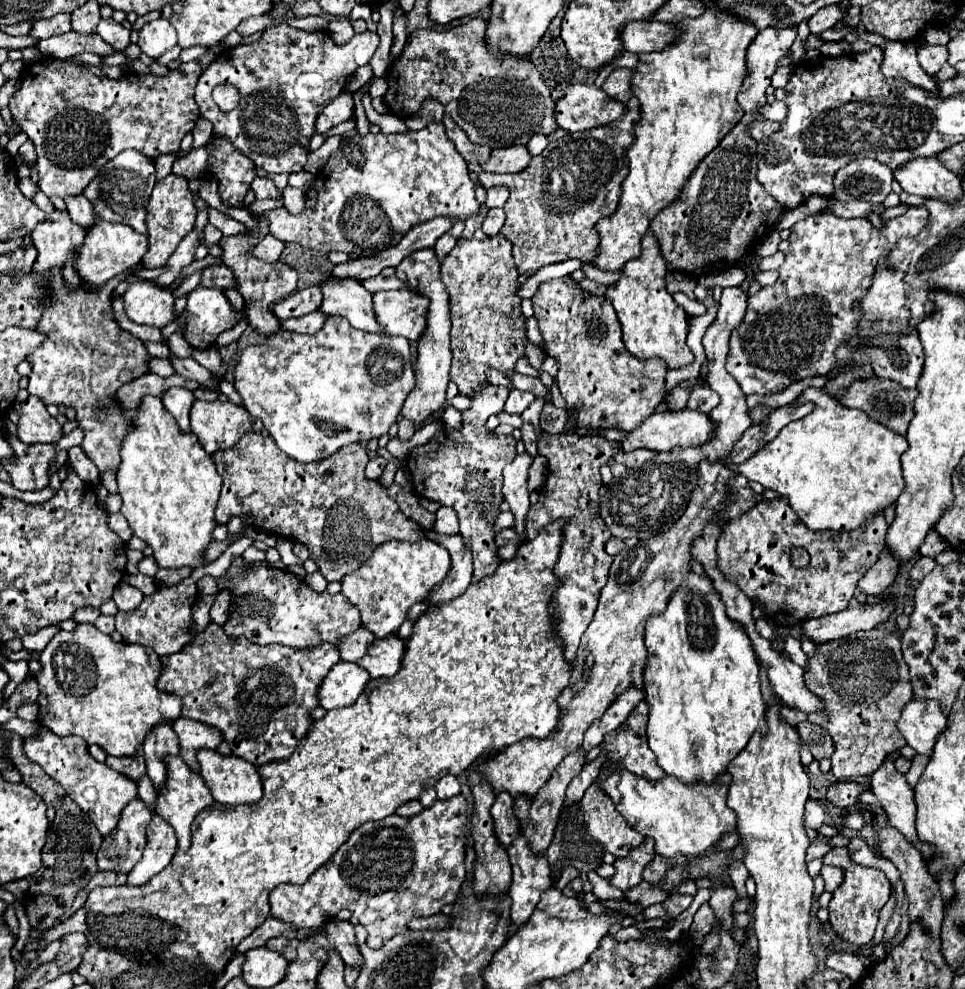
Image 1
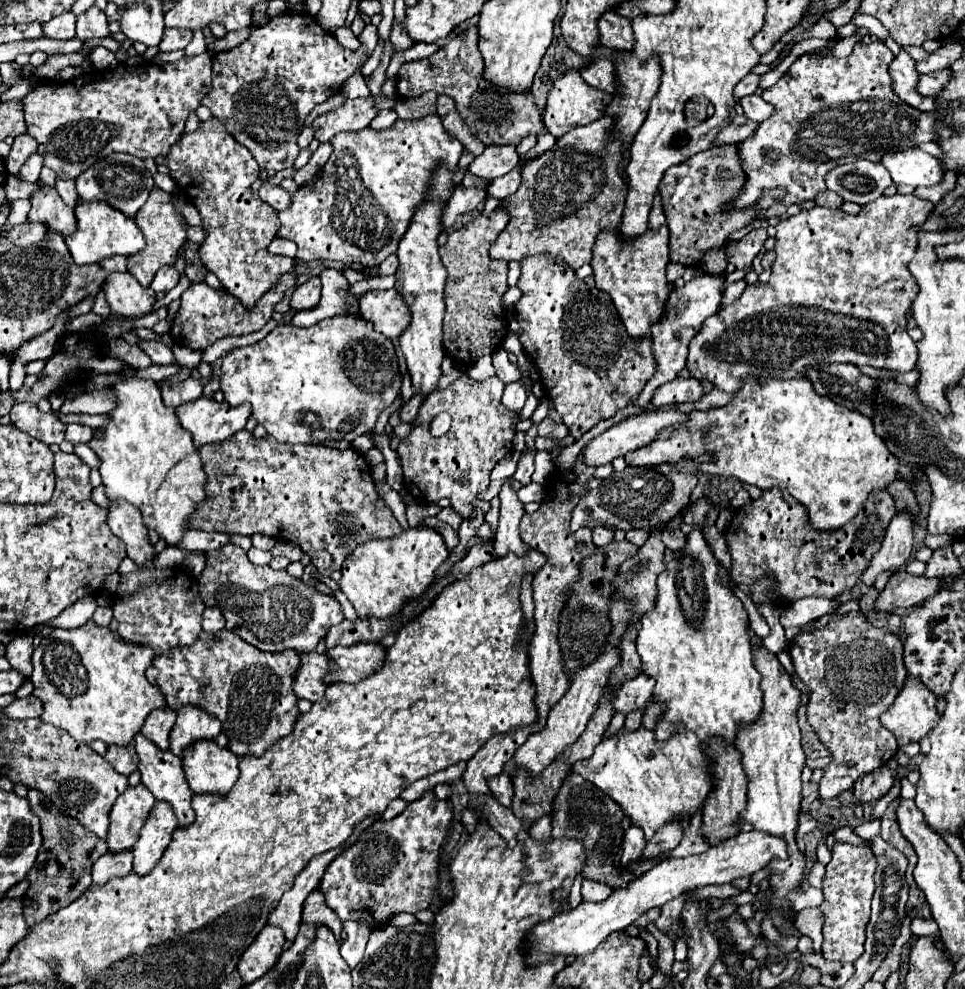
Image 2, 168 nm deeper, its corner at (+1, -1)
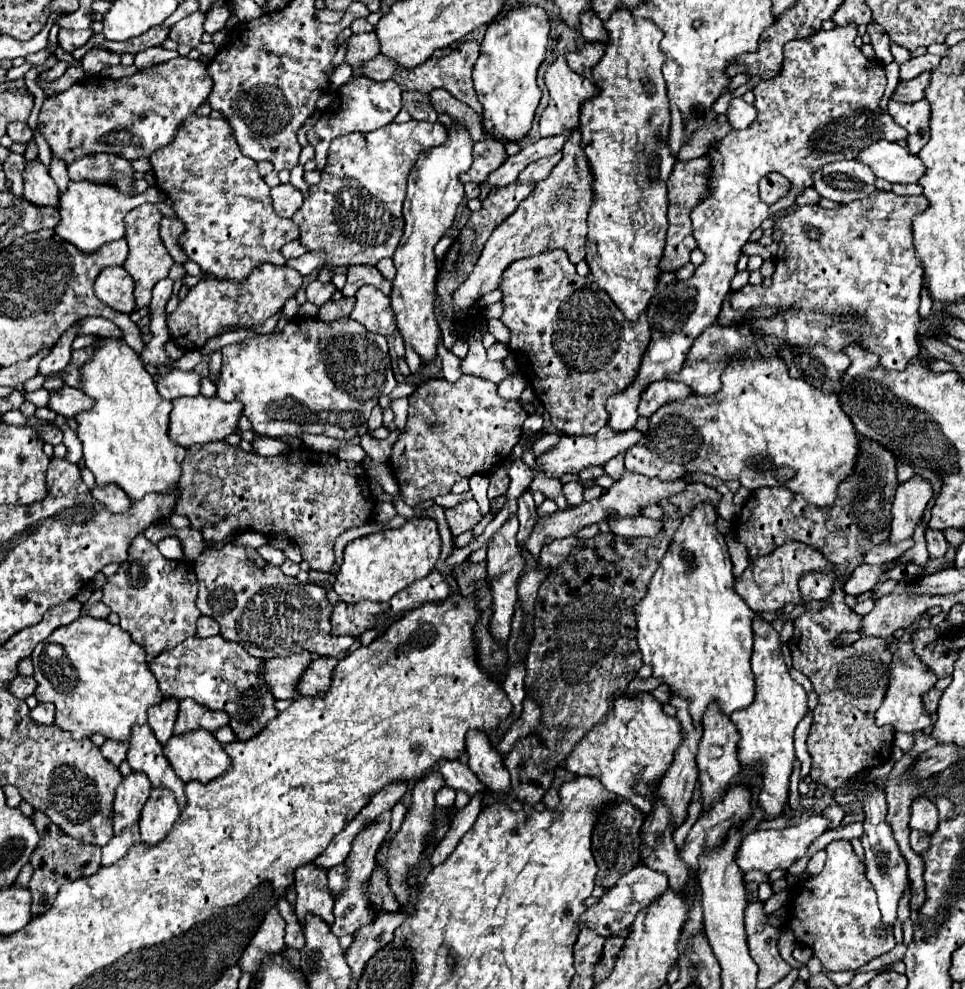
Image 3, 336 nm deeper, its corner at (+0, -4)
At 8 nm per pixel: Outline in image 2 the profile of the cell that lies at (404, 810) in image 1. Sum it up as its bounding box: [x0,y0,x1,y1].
[380,799,406,821]

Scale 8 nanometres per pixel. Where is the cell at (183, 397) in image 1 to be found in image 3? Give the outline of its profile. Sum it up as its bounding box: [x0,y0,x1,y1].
[157,370,201,400]

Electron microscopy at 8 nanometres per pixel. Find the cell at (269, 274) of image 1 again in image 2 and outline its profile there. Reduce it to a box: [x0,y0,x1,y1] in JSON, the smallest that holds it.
[166,117,294,307]

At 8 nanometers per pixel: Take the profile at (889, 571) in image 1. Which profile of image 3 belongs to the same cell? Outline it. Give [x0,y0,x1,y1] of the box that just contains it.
[889,478,933,544]

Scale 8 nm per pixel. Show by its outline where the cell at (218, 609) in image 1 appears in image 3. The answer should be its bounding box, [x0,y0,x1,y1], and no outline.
[197,616,219,638]

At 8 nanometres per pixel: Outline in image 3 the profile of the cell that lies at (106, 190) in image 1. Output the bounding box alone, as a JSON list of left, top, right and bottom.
[67,154,135,196]

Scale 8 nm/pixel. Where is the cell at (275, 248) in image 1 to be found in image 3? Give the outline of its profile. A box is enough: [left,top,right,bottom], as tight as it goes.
[281,240,305,260]

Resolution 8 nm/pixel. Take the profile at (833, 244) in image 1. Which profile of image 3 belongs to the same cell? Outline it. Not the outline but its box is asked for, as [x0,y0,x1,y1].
[669,192,927,396]

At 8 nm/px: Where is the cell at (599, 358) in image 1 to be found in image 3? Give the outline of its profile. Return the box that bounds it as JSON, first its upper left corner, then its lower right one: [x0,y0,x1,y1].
[499,250,651,436]

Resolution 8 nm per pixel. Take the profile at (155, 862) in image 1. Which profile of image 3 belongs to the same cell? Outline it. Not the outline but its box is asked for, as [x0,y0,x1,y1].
[139,788,179,846]

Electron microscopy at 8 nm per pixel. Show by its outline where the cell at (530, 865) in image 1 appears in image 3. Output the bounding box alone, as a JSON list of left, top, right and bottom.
[439,760,485,796]

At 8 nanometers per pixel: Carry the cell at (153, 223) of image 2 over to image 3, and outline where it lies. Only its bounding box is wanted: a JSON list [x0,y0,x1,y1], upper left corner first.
[123,204,173,308]

